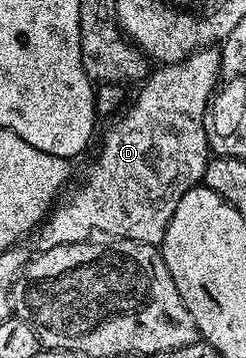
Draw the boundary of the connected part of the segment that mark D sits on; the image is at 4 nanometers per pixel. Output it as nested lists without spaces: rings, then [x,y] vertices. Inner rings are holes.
[[[205,48],[196,50],[181,62],[169,62],[156,68],[141,88],[136,103],[127,107],[128,115],[105,136],[84,183],[64,203],[61,201],[35,231],[34,239],[40,250],[49,250],[58,244],[86,242],[93,236],[107,236],[112,240],[125,238],[151,246],[163,242],[166,228],[178,208],[178,200],[201,185],[208,167],[210,147],[204,124],[210,99],[220,80],[220,56],[219,49]]]

